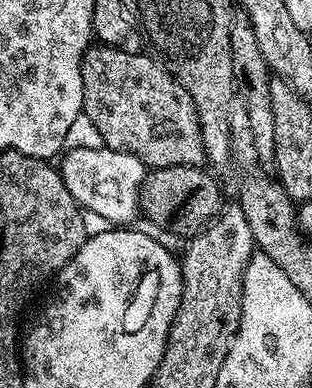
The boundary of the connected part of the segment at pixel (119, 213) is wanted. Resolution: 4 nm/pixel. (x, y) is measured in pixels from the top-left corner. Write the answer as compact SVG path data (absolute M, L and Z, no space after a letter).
M81 147L67 149L62 154L62 161L65 187L69 187L69 195L73 195L75 202L82 208L103 216L115 227L123 227L136 220L139 213L139 188L145 176L141 158L106 147L95 150Z

